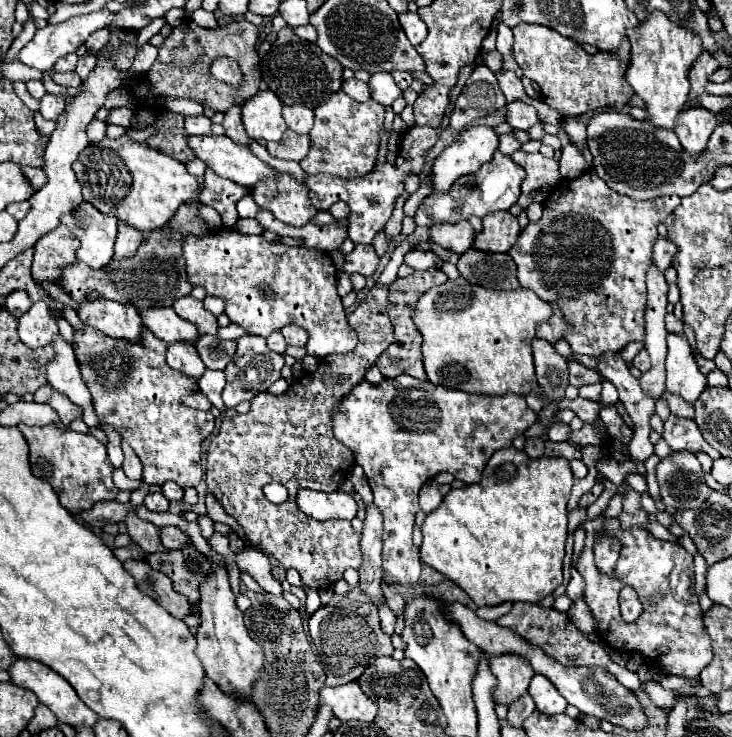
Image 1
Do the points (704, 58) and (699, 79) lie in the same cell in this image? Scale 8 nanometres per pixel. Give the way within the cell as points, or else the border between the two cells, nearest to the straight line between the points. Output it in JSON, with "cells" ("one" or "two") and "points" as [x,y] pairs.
{"cells":"one","points":[[699,69]]}

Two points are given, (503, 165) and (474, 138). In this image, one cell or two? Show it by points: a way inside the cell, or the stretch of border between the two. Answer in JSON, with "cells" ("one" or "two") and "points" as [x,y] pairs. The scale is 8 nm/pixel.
{"cells":"two","points":[[433,191],[449,192],[462,176],[475,174],[480,171],[480,168],[485,163],[491,162],[498,149]]}

